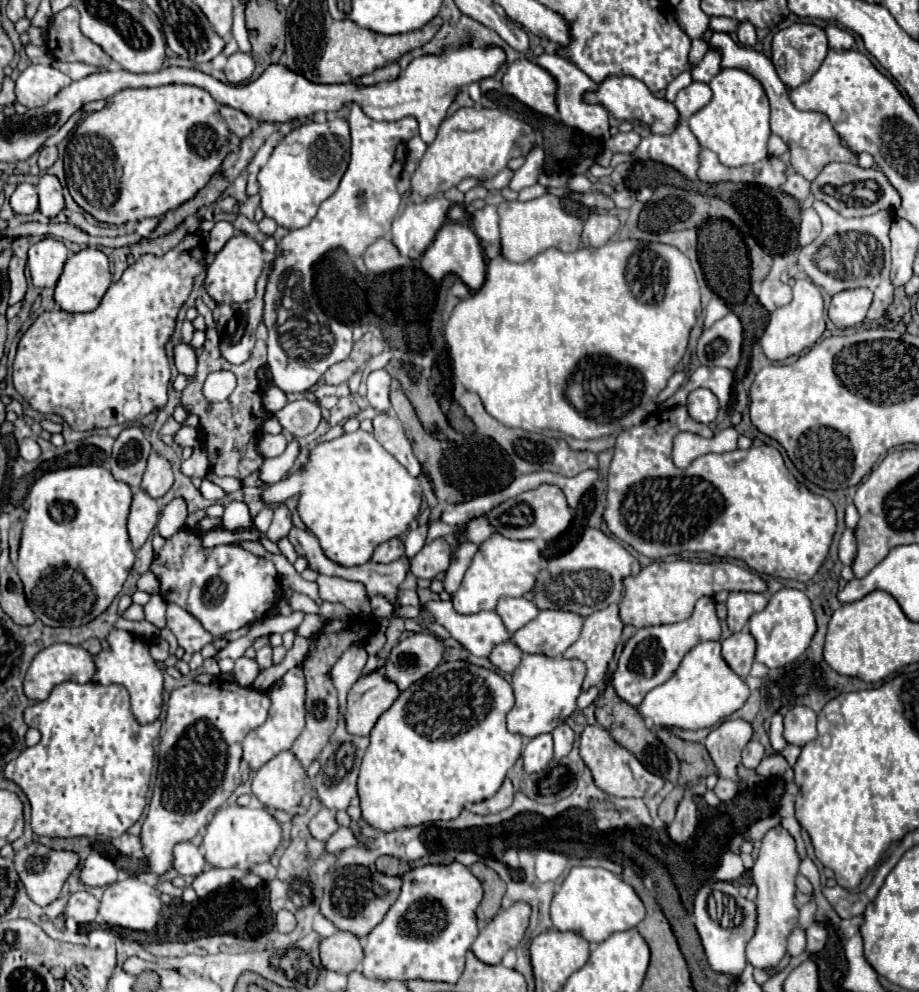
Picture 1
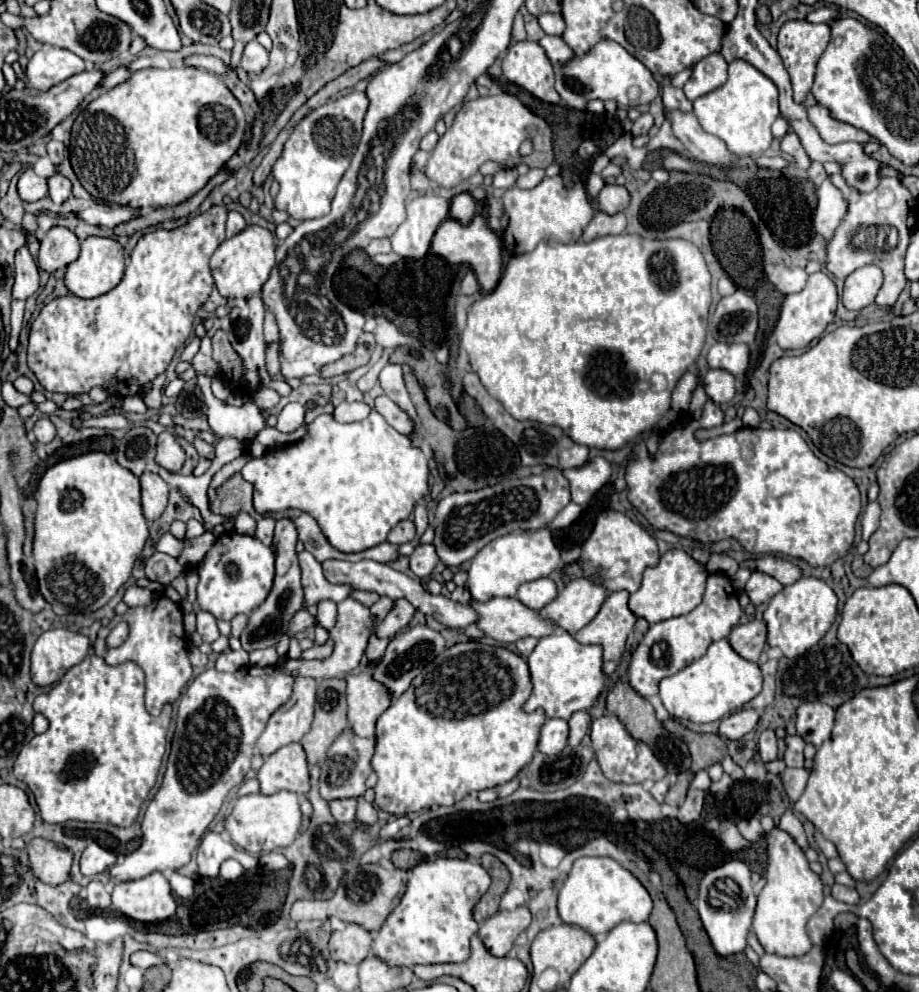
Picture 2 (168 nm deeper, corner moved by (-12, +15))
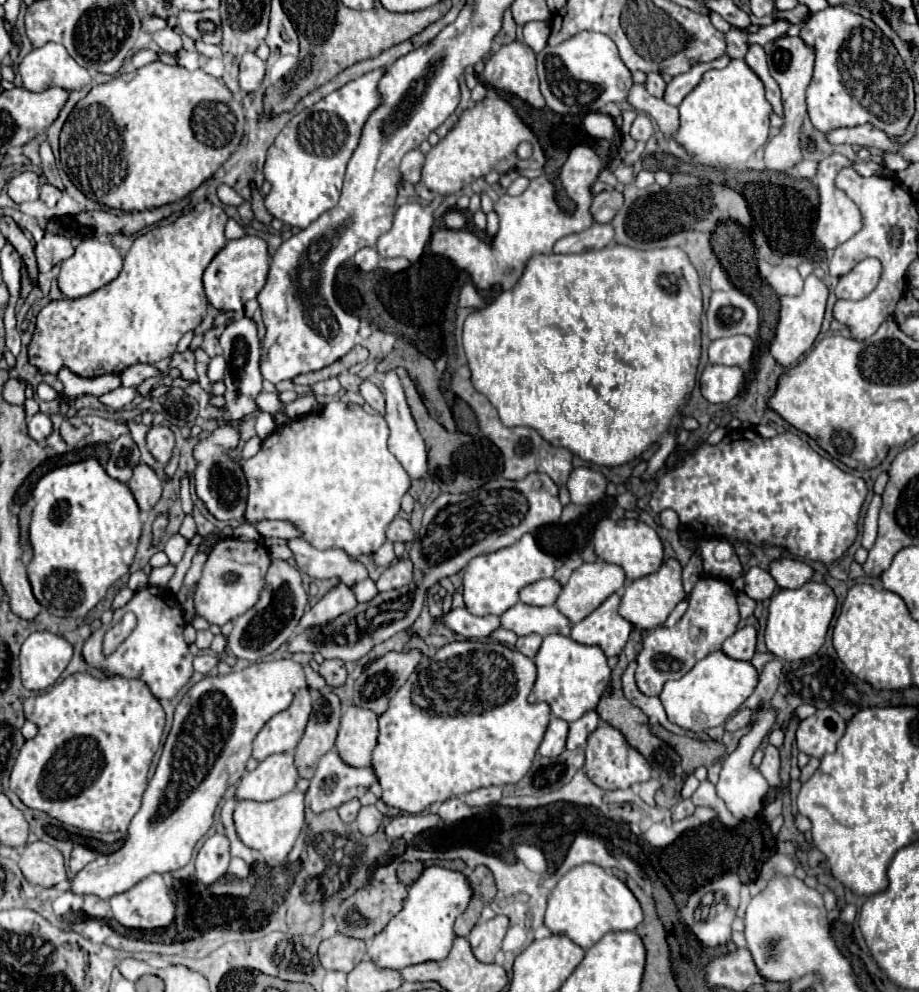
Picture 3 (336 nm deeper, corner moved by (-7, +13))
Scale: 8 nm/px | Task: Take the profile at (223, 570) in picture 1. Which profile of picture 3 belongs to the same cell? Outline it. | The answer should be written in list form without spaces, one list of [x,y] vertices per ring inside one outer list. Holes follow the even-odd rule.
[[[235,537],[219,539],[207,557],[207,563],[203,567],[203,577],[201,577],[199,589],[195,593],[197,615],[209,623],[225,625],[227,621],[243,615],[243,611],[249,611],[257,603],[259,593],[265,587],[265,573],[267,573],[269,565],[271,565],[271,557],[269,557],[267,547],[263,547],[255,541],[243,543]],[[213,579],[217,579],[217,581],[213,581]],[[211,583],[217,583],[217,587]],[[209,589],[215,589],[215,593],[207,593]]]

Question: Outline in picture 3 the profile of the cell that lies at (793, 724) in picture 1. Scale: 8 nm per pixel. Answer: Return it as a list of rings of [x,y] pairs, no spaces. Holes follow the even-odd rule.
[[[819,709],[815,715],[803,719],[797,727],[799,751],[817,759],[833,753],[837,741],[845,735],[845,725],[845,719],[835,709]]]

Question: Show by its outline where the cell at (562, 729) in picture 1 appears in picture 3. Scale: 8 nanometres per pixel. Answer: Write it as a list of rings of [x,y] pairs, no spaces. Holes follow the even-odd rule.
[[[589,711],[581,719],[571,723],[569,737],[567,737],[567,749],[577,749],[577,747],[585,745],[587,737],[597,729],[597,725],[599,725],[599,717],[595,711]]]

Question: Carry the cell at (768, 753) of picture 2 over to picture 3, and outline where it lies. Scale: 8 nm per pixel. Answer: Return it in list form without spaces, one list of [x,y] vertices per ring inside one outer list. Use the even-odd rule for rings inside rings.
[[[773,745],[765,747],[765,759],[763,759],[759,769],[761,769],[763,777],[767,779],[767,783],[771,787],[779,787],[781,785],[781,779],[779,779],[779,751],[777,751],[777,747],[773,747]]]

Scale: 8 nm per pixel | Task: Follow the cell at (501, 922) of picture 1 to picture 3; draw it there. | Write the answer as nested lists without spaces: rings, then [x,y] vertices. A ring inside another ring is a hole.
[[[499,915],[499,917],[493,917],[489,921],[479,921],[471,929],[467,941],[471,943],[473,955],[481,963],[493,963],[495,953],[501,949],[501,941],[507,933],[507,927],[509,927],[509,919]]]

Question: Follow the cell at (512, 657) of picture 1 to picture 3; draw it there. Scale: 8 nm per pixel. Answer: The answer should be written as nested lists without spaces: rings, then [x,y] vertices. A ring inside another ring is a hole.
[[[525,635],[525,637],[519,637],[517,639],[517,649],[523,653],[523,655],[527,655],[527,657],[535,657],[535,653],[539,651],[539,647],[541,647],[541,641],[543,641],[543,637],[541,635]]]

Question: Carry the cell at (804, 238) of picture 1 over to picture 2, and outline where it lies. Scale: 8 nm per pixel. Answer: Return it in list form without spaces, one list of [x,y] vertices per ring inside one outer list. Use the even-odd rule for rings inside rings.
[[[826,179],[818,191],[818,207],[816,207],[816,215],[814,215],[814,229],[824,237],[832,237],[836,225],[840,225],[840,217],[844,215],[844,199],[842,193],[830,183],[830,179]]]

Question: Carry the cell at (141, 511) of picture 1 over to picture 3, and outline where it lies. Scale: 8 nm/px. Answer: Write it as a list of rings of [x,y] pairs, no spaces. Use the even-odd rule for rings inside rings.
[[[137,463],[133,467],[133,477],[129,481],[129,489],[135,495],[135,501],[141,511],[149,511],[159,501],[161,487],[163,487],[161,479],[149,465]]]

